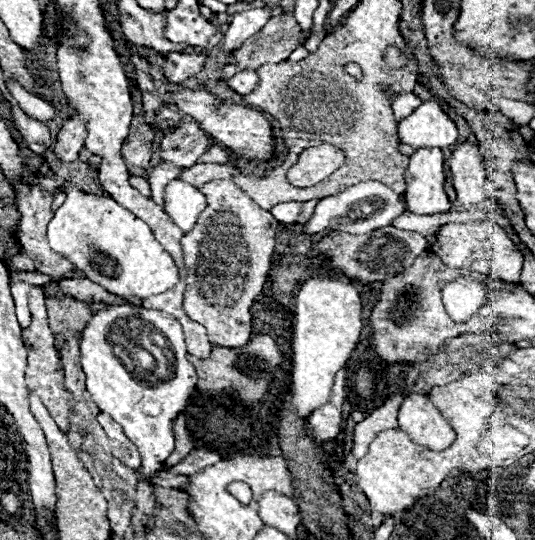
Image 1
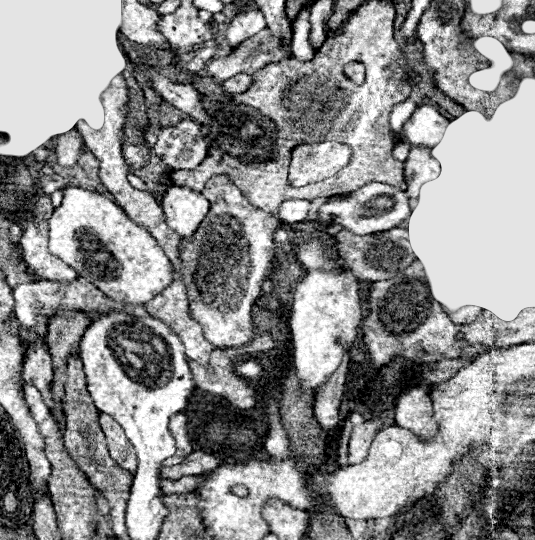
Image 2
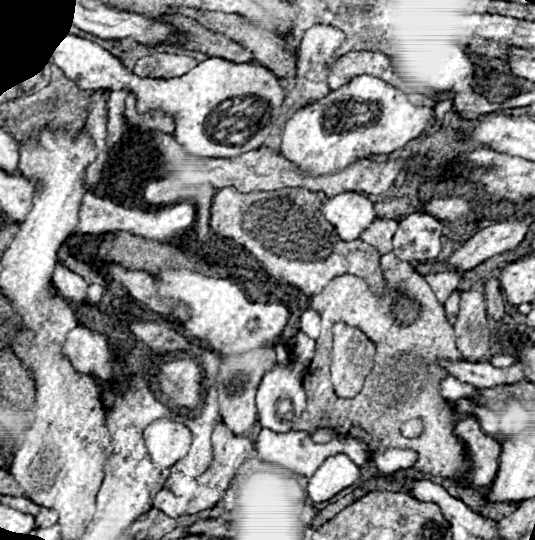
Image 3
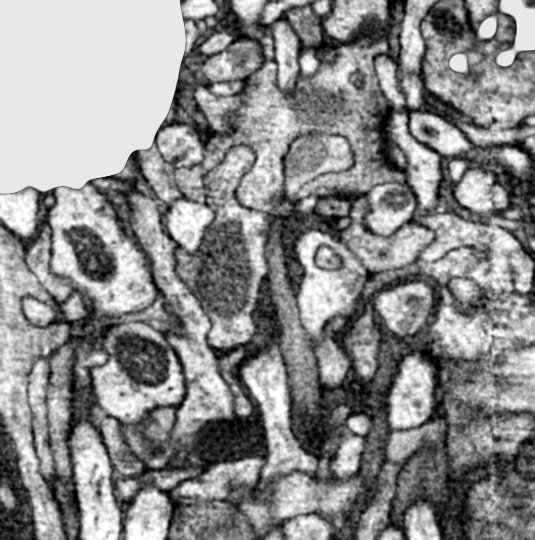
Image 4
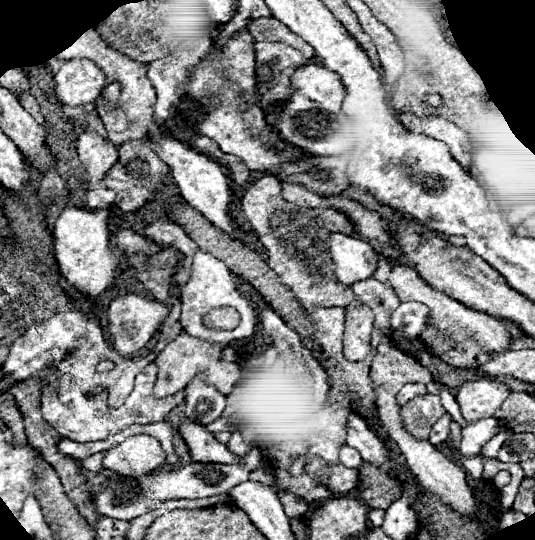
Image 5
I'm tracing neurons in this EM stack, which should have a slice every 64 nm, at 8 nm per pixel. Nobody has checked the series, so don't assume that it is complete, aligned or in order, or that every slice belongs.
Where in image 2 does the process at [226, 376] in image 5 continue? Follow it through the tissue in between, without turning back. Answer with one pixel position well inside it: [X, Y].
[382, 256]

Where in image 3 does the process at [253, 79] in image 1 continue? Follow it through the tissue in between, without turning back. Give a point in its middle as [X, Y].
[451, 306]

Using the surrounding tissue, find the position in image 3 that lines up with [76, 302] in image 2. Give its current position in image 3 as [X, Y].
[312, 81]

